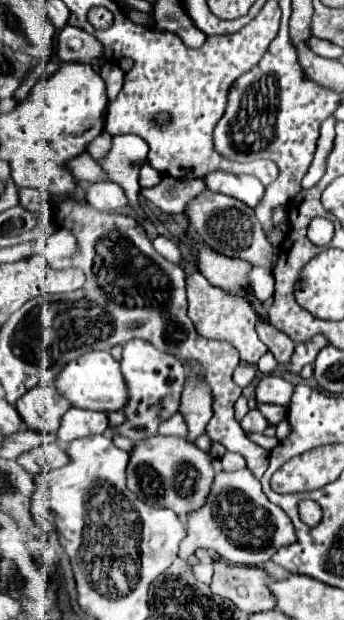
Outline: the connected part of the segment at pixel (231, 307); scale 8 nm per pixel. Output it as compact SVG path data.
M199 272L187 278L187 298L189 298L189 318L193 320L201 336L231 342L239 350L241 360L249 364L257 364L259 358L267 352L267 346L257 338L257 332L255 332L257 314L247 300L229 296L227 292L211 286Z

